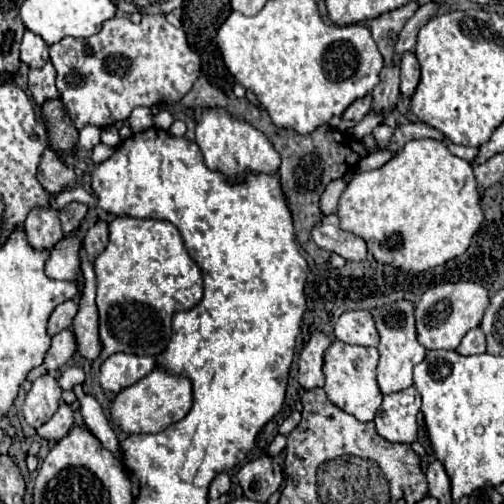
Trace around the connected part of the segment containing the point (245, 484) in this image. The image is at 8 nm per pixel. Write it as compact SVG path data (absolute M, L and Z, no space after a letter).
M261 455L253 461L247 461L239 473L237 481L247 499L267 501L271 493L275 493L283 481L283 469L271 455Z

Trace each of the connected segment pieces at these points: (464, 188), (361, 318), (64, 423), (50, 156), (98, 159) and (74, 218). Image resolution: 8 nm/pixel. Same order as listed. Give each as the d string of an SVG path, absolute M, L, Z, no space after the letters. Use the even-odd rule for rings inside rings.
M415 139L407 141L403 151L391 157L383 167L353 175L339 199L339 219L345 231L365 239L367 249L379 263L387 263L405 271L427 271L463 255L485 217L479 185L471 165L453 155L443 141Z
M369 311L343 313L335 325L335 339L349 345L379 345L379 335Z
M61 405L55 415L37 429L37 435L49 441L59 441L61 437L65 437L69 433L69 429L73 427L73 419L75 419L75 411L71 405Z
M45 149L41 163L39 163L39 173L37 173L39 183L45 187L49 193L59 193L61 189L73 185L75 173L71 167L67 167L59 155L53 149Z
M99 143L93 148L91 159L95 164L99 164L107 160L113 153L114 148L103 143Z
M69 203L61 209L61 225L63 225L63 231L67 235L75 233L75 229L81 225L81 221L85 219L87 215L87 205L83 203Z

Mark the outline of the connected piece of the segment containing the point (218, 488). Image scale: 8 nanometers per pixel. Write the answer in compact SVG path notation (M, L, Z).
M221 473L221 475L217 475L217 477L213 479L211 487L209 487L209 499L217 499L219 495L227 493L227 491L229 491L229 487L231 487L229 475L227 475L227 473Z

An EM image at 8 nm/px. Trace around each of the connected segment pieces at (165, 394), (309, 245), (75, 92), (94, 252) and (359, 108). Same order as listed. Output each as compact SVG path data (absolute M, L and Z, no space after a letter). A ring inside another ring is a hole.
M155 367L147 377L123 389L115 397L111 405L111 417L125 433L159 433L165 427L181 421L191 411L191 405L193 389L189 377L173 375L167 373L163 367Z
M233 97L227 103L227 107L229 107L229 111L233 115L239 117L239 113L241 113L241 117L245 121L249 121L257 129L261 129L269 137L269 141L275 145L275 149L279 151L279 155L283 159L281 169L279 169L279 177L281 177L281 183L283 183L283 191L285 191L289 209L293 213L297 241L313 257L315 263L329 261L329 251L319 249L315 245L313 237L311 237L311 229L323 219L323 215L319 211L319 197L321 197L321 193L323 193L323 189L327 187L329 181L345 177L347 173L353 173L357 169L357 163L363 157L367 157L371 151L361 141L357 141L351 135L345 135L341 131L335 131L329 125L321 125L309 135L301 135L301 133L297 133L293 129L277 127L277 125L273 125L273 121L271 121L271 117L269 117L265 107L255 107L247 99L239 101L237 97Z
M119 15L103 23L101 31L87 39L63 37L63 41L49 47L51 63L57 71L57 89L61 93L61 101L73 119L75 127L81 129L85 125L109 127L117 121L125 121L131 111L139 105L173 105L187 95L199 77L201 59L189 47L187 37L181 29L173 27L165 15L143 15L141 23L133 23L129 17Z
M97 221L93 227L89 227L85 235L85 247L89 261L95 261L95 257L107 247L109 241L109 223L107 221Z
M371 95L353 101L341 117L347 119L347 121L355 121L355 123L357 123L357 121L361 121L361 119L369 113L369 109L371 109Z

